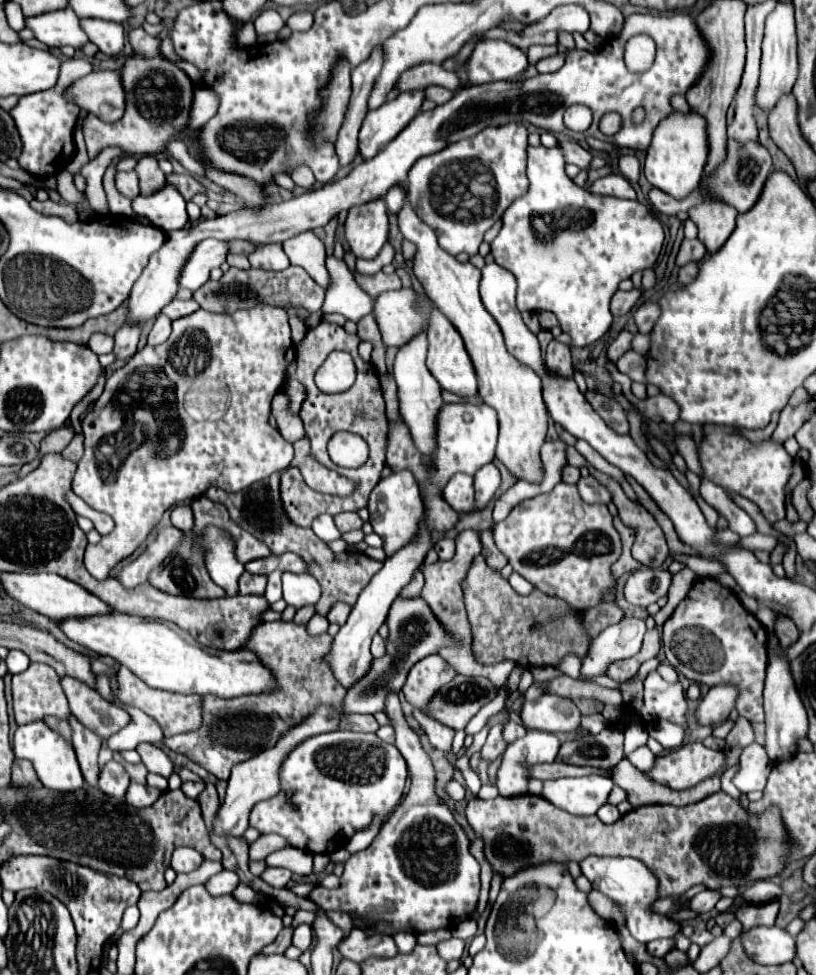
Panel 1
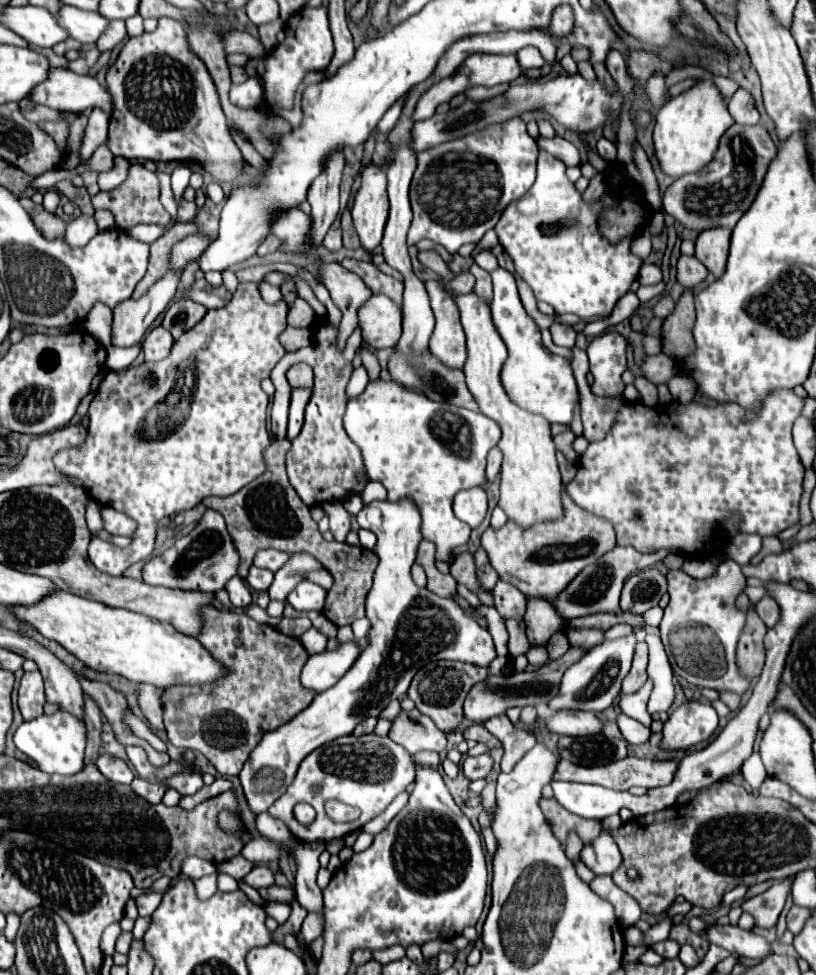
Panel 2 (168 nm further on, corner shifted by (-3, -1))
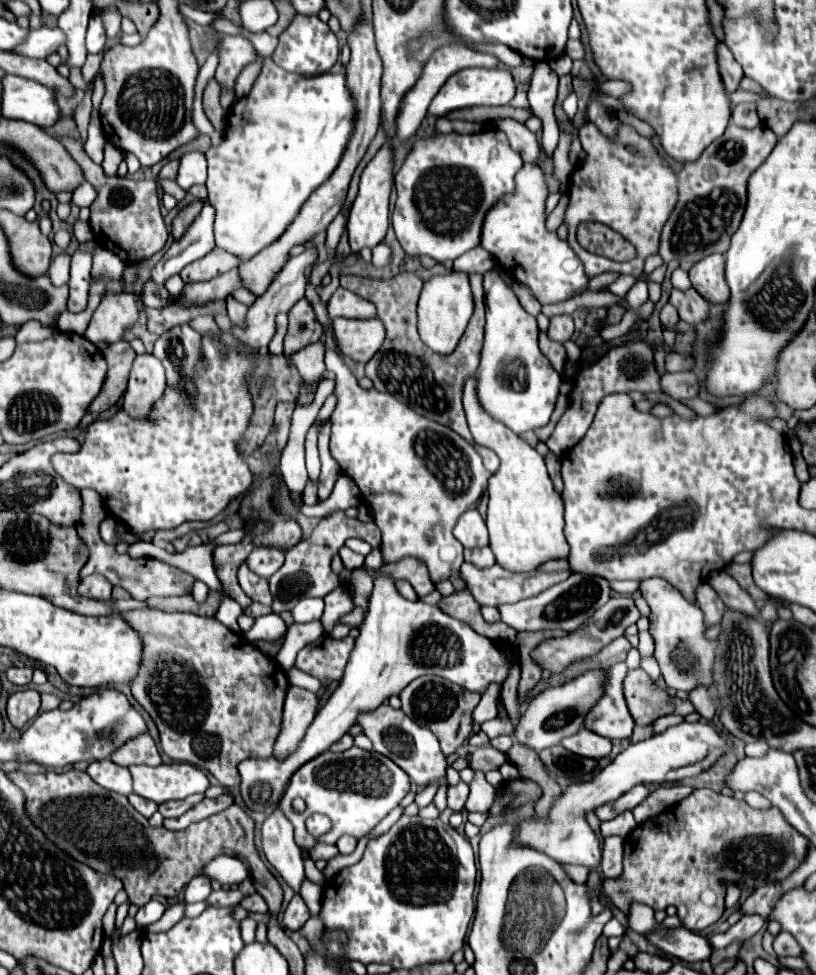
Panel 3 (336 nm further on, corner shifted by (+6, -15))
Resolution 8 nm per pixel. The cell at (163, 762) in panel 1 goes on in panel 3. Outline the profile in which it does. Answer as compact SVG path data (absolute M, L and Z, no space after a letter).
M143 734L135 740L129 740L113 752L111 760L121 766L133 766L133 764L147 764L147 766L159 766L161 764L161 754L149 734Z

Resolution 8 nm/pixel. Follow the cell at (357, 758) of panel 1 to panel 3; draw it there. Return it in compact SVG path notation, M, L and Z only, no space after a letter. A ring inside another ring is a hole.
M353 746L341 754L327 750L321 756L305 762L291 776L291 784L289 784L283 800L279 802L279 806L295 828L295 842L303 848L313 848L317 840L305 828L305 820L311 814L319 812L331 820L331 830L327 834L323 834L323 838L319 838L325 844L335 844L343 834L361 838L361 836L369 834L405 798L409 788L411 788L409 776L399 766L395 766L389 758L385 758L383 754L377 754L373 750L367 752L367 772L365 772L365 750ZM293 798L305 800L305 806L307 806L305 812L299 814L291 808Z

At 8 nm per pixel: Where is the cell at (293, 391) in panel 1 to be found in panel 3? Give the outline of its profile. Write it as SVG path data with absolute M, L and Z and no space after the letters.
M301 298L289 310L289 330L285 336L285 356L291 356L291 350L299 350L311 342L317 342L323 334L323 326L315 318L315 310L307 298Z

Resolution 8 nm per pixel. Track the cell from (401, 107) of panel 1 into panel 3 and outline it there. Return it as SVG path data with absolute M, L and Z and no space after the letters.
M465 68L465 70L455 72L455 76L451 76L443 84L443 88L435 94L435 98L429 106L429 114L445 116L451 110L469 108L469 106L503 106L503 104L509 104L513 96L515 96L515 80L513 80L509 70L501 70L501 68Z

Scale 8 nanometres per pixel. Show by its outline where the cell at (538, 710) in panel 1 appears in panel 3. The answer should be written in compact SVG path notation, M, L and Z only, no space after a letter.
M581 728L577 734L567 736L561 744L567 750L571 750L573 754L583 756L583 758L601 760L601 758L605 758L605 756L611 754L611 740L609 738L603 738L599 734L593 734L587 728Z

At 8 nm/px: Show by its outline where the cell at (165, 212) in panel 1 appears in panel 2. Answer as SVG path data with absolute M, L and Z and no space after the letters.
M178 164L172 174L176 174L176 182L172 182L174 200L176 200L176 204L180 206L182 200L184 200L184 198L182 198L182 196L184 196L184 190L188 188L188 180L190 180L190 176L192 176L192 168L190 168L190 164Z

